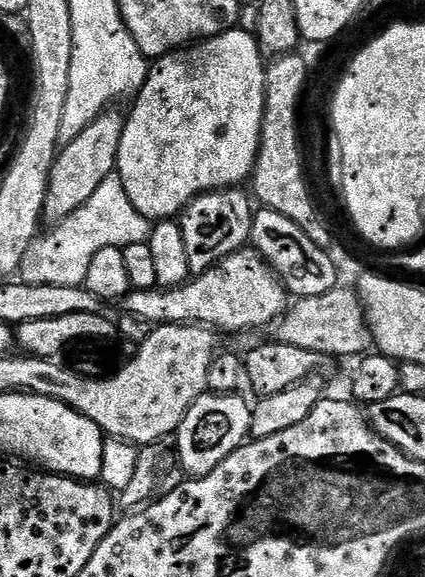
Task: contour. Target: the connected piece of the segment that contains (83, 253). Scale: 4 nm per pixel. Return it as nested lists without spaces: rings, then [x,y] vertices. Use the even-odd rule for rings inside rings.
[[[119,173],[110,174],[101,180],[97,192],[93,192],[93,196],[89,196],[89,200],[85,200],[73,216],[54,223],[48,234],[46,231],[42,237],[35,238],[33,244],[29,244],[29,252],[25,252],[25,260],[21,260],[19,265],[18,277],[34,286],[83,286],[87,281],[89,263],[97,252],[101,252],[101,248],[122,248],[129,244],[150,242],[152,229],[152,219],[141,216],[141,212],[133,208],[133,200],[129,200],[129,195],[125,193],[125,184],[121,184]]]

